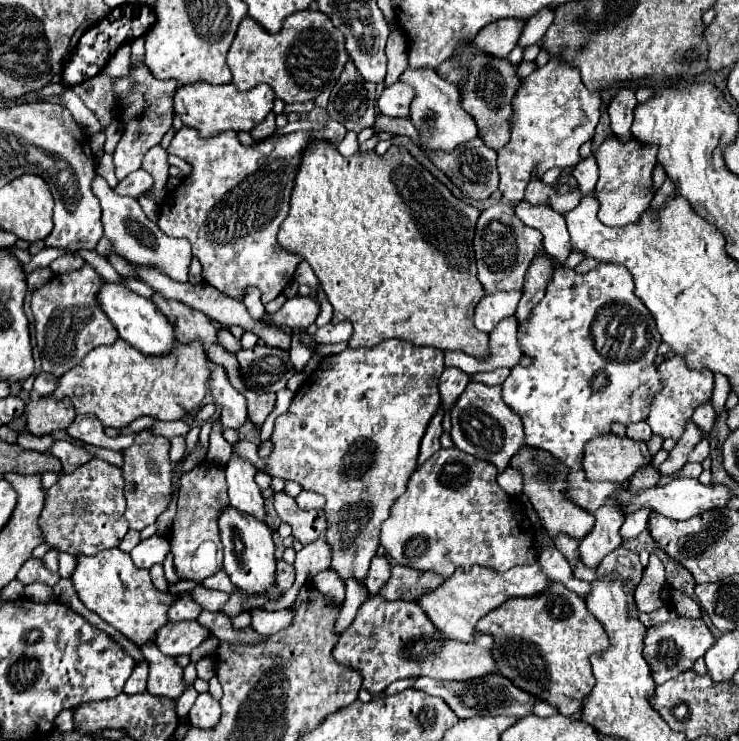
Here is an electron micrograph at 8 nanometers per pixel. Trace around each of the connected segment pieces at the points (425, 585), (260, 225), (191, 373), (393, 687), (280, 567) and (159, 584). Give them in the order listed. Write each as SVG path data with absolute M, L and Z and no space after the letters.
M403 565L391 567L391 579L381 589L381 595L389 601L403 599L403 601L415 601L427 591L435 591L445 579L431 573L431 571L417 571Z
M329 119L319 131L295 131L283 137L271 137L257 147L241 147L237 135L233 131L225 131L225 135L217 135L213 139L201 139L197 131L191 127L183 127L181 131L175 133L171 145L167 147L167 153L181 157L191 165L191 173L181 181L179 187L169 191L161 203L161 215L159 215L159 229L165 235L171 237L185 237L191 247L193 255L201 261L203 267L203 281L221 293L241 299L241 293L245 287L255 285L261 291L261 301L269 303L277 295L283 293L283 289L289 285L293 279L293 273L297 265L303 261L301 255L291 253L283 249L277 241L277 231L279 225L285 221L289 213L289 201L291 201L291 191L295 187L295 175L297 167L301 165L301 155L307 149L311 141L327 141L327 143L339 143L343 141L347 129L335 121Z
M117 339L113 347L95 347L83 363L67 371L57 385L55 399L69 397L77 413L97 417L103 427L123 429L145 415L159 421L177 421L201 405L209 391L209 375L209 359L201 343L177 345L177 351L163 357L145 357Z
M413 677L413 678L400 679L393 682L381 693L380 698L384 696L394 695L397 692L401 692L404 689L412 687L416 679L417 678Z
M283 559L277 561L277 585L287 591L295 583L295 569L293 565L287 565Z
M157 564L151 567L150 576L153 584L157 589L165 593L170 593L168 589L168 581L165 578L164 570L162 564Z

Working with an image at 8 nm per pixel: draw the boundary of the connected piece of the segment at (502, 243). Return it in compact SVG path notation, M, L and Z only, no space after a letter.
M495 203L489 209L481 211L475 231L475 257L477 257L479 281L487 293L511 291L511 289L521 291L531 261L541 253L545 253L543 235L537 229L527 227L515 215L515 209L511 205Z

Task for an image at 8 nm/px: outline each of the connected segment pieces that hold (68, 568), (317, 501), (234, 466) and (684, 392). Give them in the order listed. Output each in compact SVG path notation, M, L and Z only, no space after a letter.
M59 552L58 572L62 578L70 578L75 570L77 563L76 556L65 552Z
M301 491L297 497L295 497L295 501L297 501L297 505L301 507L301 509L323 509L325 507L325 499L321 497L321 495L317 495L317 493L313 493L313 491Z
M231 455L225 471L227 471L227 485L229 485L229 505L259 521L265 521L267 513L263 509L261 489L253 479L257 469L249 461Z
M671 357L665 363L659 365L661 371L661 379L665 379L665 387L661 391L661 395L657 395L657 399L653 401L651 413L647 417L649 427L653 429L653 435L661 435L661 437L671 437L671 439L679 439L685 431L687 421L691 419L693 411L703 405L705 401L711 399L713 393L713 375L709 371L695 371L689 369L685 359L681 357Z

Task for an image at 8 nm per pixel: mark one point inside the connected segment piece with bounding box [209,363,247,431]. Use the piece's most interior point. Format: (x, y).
(233, 409)

